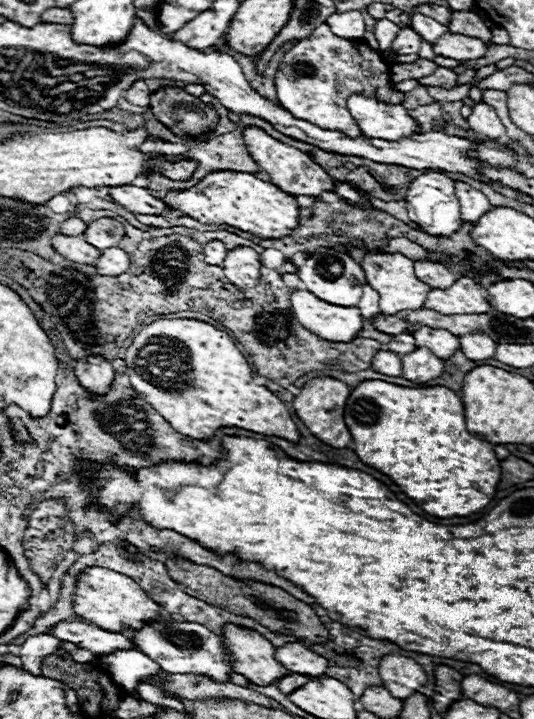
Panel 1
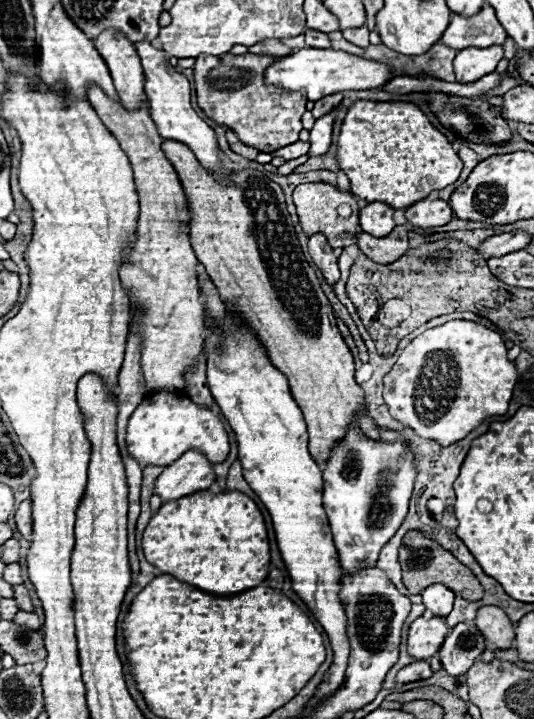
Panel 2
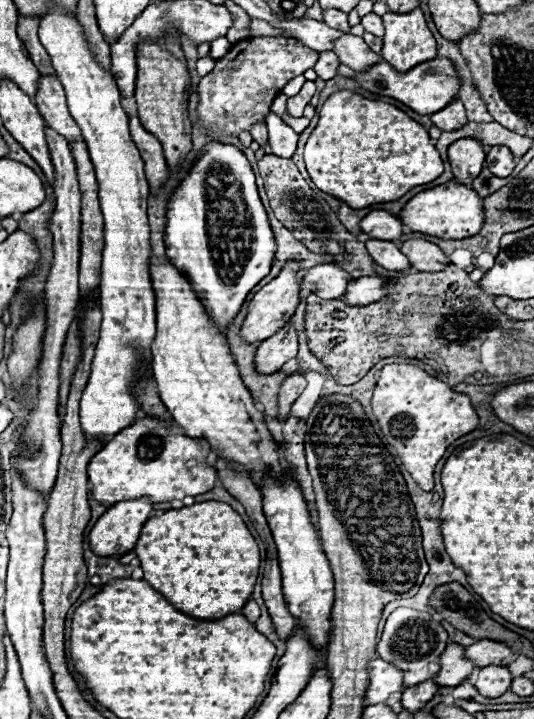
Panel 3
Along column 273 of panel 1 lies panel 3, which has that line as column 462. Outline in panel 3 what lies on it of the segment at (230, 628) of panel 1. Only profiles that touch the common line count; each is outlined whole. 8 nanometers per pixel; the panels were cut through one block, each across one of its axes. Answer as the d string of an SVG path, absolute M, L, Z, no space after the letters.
M448 644L444 654L440 656L440 672L436 674L436 684L438 686L458 686L462 684L474 670L474 662L464 656L466 648L462 644Z

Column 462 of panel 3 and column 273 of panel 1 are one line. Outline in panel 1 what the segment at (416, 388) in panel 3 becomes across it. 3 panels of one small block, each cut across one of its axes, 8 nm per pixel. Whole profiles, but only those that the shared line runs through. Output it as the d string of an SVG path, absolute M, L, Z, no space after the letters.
M156 320L144 326L126 350L126 374L142 400L158 410L176 432L210 440L222 426L238 426L256 434L298 442L300 434L286 406L252 380L252 368L232 338L200 320Z

